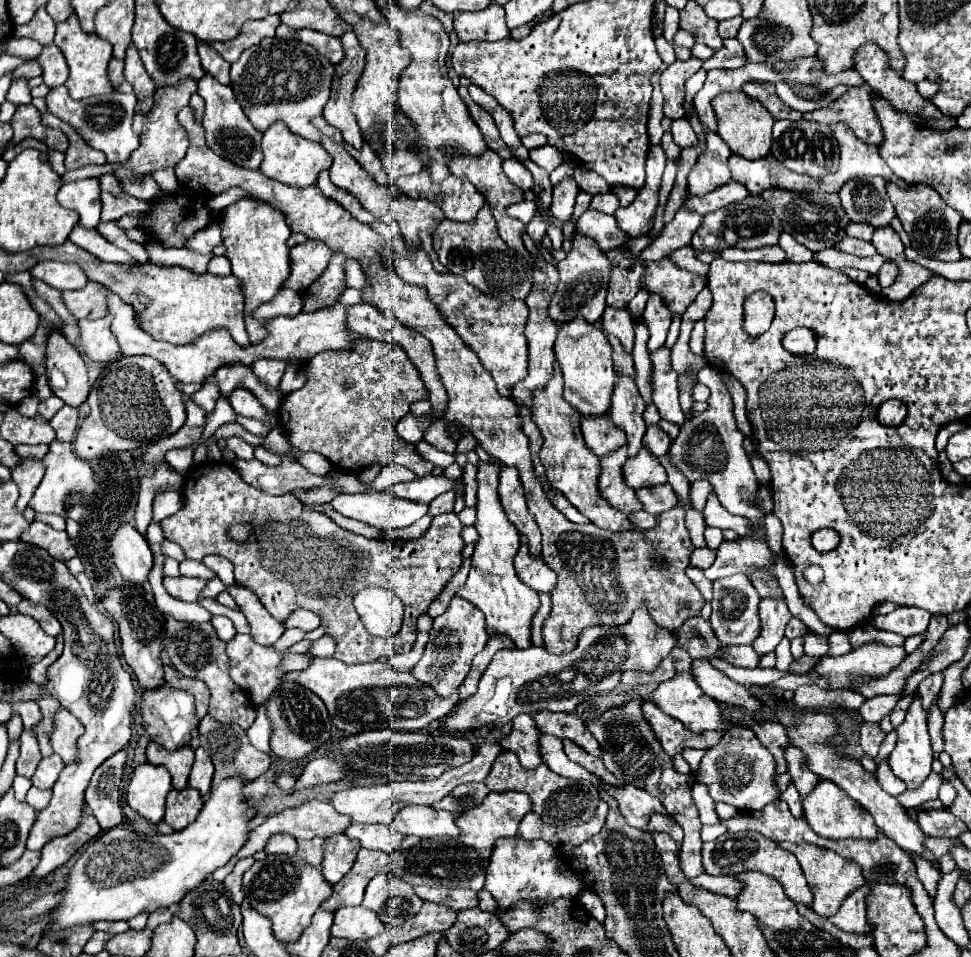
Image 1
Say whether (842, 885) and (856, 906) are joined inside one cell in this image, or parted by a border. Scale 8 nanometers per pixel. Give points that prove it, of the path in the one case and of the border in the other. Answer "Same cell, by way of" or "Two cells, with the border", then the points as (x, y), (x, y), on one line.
Two cells, with the border (830, 920), (833, 915), (837, 914), (840, 906), (843, 906), (844, 900), (854, 893), (854, 890), (862, 889), (862, 886), (868, 884)

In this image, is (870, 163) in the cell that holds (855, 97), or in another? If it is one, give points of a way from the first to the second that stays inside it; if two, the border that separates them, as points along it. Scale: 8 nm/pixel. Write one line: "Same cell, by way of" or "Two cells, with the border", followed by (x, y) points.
Two cells, with the border (831, 127), (831, 125), (837, 123), (844, 123), (854, 132), (856, 138), (859, 138), (862, 142), (877, 145)

